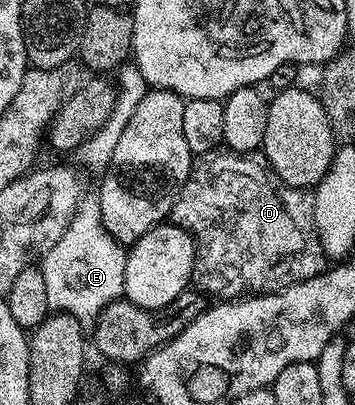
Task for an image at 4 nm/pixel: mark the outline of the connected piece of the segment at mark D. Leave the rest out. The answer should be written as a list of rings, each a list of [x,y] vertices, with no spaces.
[[[220,153],[205,154],[193,161],[192,171],[180,187],[170,215],[171,225],[187,230],[196,244],[192,282],[205,295],[213,294],[213,299],[239,300],[245,296],[274,294],[325,273],[326,257],[316,235],[313,195],[307,189],[274,181],[259,161],[251,162],[251,157]]]

